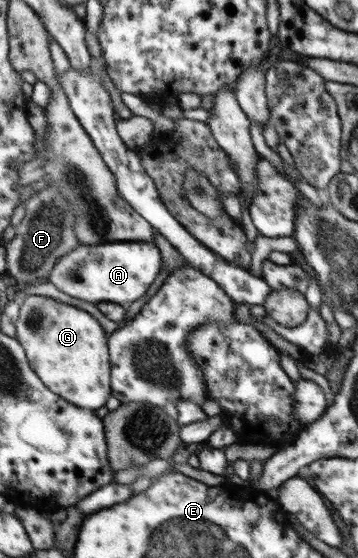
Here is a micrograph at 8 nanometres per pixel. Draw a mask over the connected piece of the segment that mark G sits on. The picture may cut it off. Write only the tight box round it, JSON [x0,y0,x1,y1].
[16,295,111,410]

